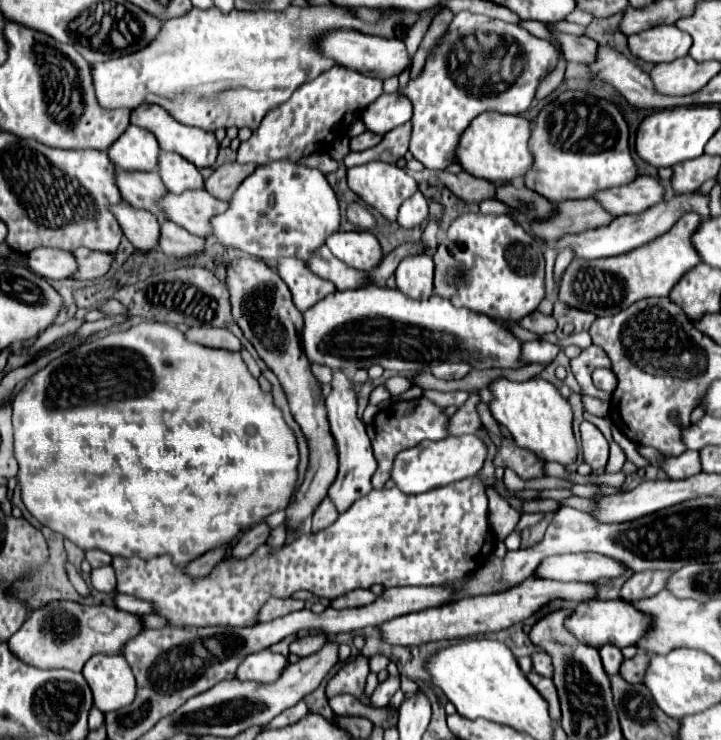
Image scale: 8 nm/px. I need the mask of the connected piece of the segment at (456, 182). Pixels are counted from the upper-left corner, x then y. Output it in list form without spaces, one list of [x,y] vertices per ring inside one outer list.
[[[444,170],[444,172],[438,172],[438,176],[440,176],[442,184],[448,186],[464,202],[482,202],[486,198],[494,198],[494,194],[496,194],[496,184],[494,182],[470,176],[468,172],[448,174]]]

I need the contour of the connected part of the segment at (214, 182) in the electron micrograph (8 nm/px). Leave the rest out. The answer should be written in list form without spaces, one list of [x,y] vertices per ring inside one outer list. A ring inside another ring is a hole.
[[[222,164],[220,168],[214,170],[214,174],[204,182],[204,188],[220,198],[220,200],[230,200],[236,188],[244,182],[248,174],[252,174],[258,166],[256,164]]]

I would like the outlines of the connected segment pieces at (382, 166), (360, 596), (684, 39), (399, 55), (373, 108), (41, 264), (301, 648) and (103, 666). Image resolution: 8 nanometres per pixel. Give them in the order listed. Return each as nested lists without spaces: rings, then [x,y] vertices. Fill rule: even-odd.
[[[368,162],[348,168],[348,186],[388,222],[396,220],[400,204],[418,190],[412,176],[396,164],[386,162]]]
[[[352,590],[352,592],[346,592],[346,594],[340,596],[340,598],[334,598],[334,600],[330,602],[330,608],[334,608],[334,610],[358,608],[358,606],[372,604],[374,600],[376,600],[376,596],[374,596],[370,590]]]
[[[660,24],[654,28],[648,28],[640,34],[628,36],[628,48],[630,52],[652,64],[672,62],[680,56],[686,56],[690,50],[692,38],[678,30],[674,24]]]
[[[334,30],[324,40],[320,40],[320,48],[322,48],[322,54],[326,54],[328,58],[334,58],[338,64],[358,70],[364,76],[372,76],[372,78],[380,78],[380,80],[400,76],[404,70],[410,68],[410,56],[406,52],[404,42],[366,36],[356,30]]]
[[[382,94],[362,112],[362,122],[370,132],[386,134],[412,118],[412,102],[404,94]]]
[[[36,248],[28,254],[28,266],[32,272],[48,278],[48,280],[64,280],[72,278],[78,270],[78,262],[72,252],[60,248]]]
[[[308,634],[290,644],[290,652],[296,656],[310,656],[326,644],[326,634]]]
[[[92,656],[84,670],[82,670],[90,690],[92,690],[92,696],[94,696],[94,706],[100,708],[102,712],[112,712],[112,710],[120,710],[124,706],[128,706],[134,696],[136,696],[136,682],[134,682],[134,674],[126,662],[124,656]]]

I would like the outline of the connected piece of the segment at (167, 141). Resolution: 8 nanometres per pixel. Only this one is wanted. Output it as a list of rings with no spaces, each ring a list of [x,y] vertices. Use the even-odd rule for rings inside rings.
[[[144,104],[144,106],[138,106],[132,110],[130,114],[130,124],[134,126],[140,126],[148,132],[152,132],[160,144],[160,148],[164,152],[174,152],[174,154],[180,154],[182,158],[186,158],[188,162],[192,162],[196,168],[206,168],[206,166],[212,166],[216,156],[218,156],[218,140],[214,138],[214,134],[208,134],[206,130],[200,130],[200,128],[192,128],[192,126],[184,126],[180,122],[176,122],[162,106],[156,106],[156,104]]]

